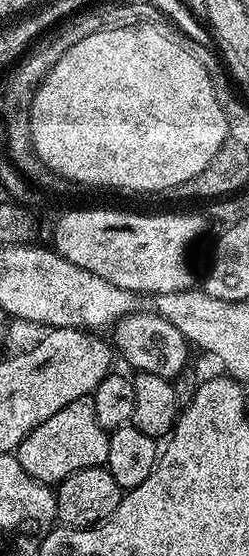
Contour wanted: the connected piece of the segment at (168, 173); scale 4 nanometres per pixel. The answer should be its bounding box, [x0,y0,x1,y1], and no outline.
[30,26,229,192]

